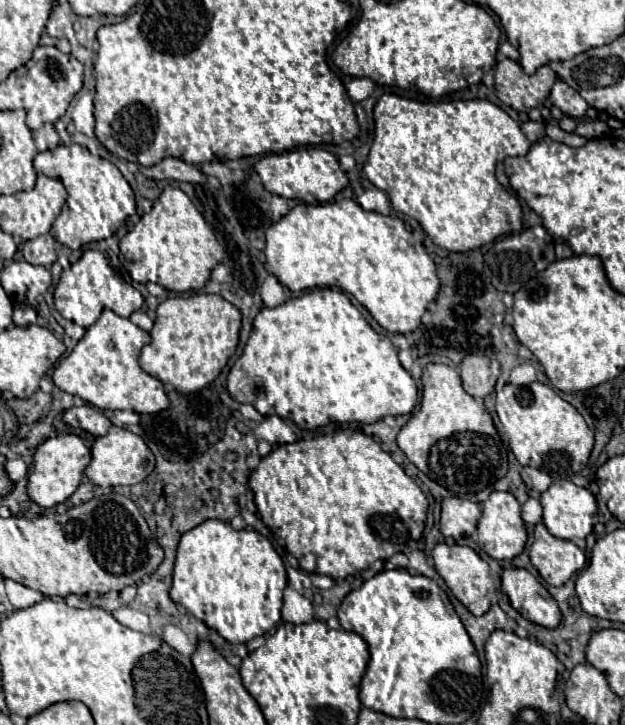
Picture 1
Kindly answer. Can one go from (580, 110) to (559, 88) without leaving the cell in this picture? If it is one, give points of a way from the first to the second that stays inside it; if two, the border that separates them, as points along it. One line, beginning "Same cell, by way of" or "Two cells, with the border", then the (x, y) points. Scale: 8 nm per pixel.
Same cell, by way of (578, 112), (563, 104)

